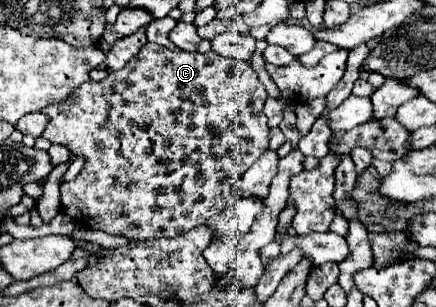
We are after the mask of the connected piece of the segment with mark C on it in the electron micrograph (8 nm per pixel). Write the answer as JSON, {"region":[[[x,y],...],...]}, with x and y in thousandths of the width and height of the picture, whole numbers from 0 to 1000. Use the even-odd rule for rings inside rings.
{"region":[[[339,137],[321,163],[321,176],[312,176],[312,189],[303,189],[303,202],[294,202],[294,215],[284,215],[284,228],[257,235],[229,267],[202,261],[156,326],[147,326],[138,339],[119,339],[119,345],[96,358],[115,384],[115,404],[110,404],[110,417],[101,423],[96,443],[110,450],[115,463],[133,463],[133,469],[156,476],[161,495],[170,495],[174,508],[197,515],[197,534],[183,554],[183,567],[170,586],[147,593],[138,606],[142,691],[165,704],[174,717],[174,730],[183,730],[193,743],[220,743],[220,749],[239,749],[248,762],[280,762],[280,769],[289,769],[294,782],[307,782],[307,788],[312,782],[367,775],[367,769],[399,775],[399,769],[413,769],[413,762],[459,736],[468,717],[477,717],[482,704],[509,691],[514,678],[523,678],[541,658],[541,593],[546,593],[546,580],[615,482],[619,417],[610,404],[606,332],[610,332],[606,274],[592,261],[592,248],[578,228],[573,202],[546,202],[537,189],[514,189],[509,176],[500,176],[491,163],[482,163],[477,176],[450,176],[450,169],[431,169],[431,163],[385,163],[376,150],[358,150],[358,143]]]}

